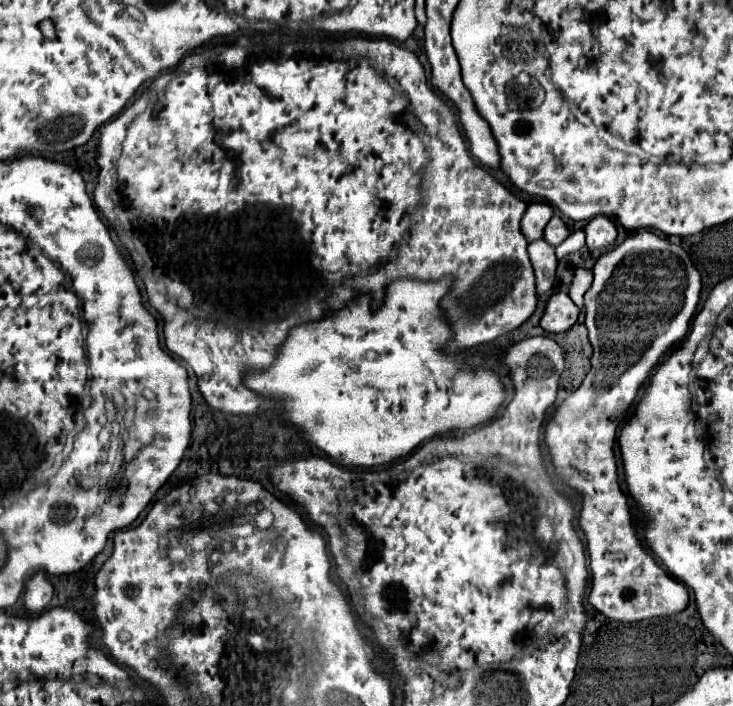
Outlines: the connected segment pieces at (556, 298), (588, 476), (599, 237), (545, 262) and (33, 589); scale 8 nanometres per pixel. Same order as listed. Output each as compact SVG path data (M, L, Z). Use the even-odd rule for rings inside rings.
M554 292L546 304L540 326L546 332L566 332L578 318L578 306L570 300L568 292Z
M648 230L634 232L620 246L602 254L596 260L592 274L594 282L584 294L584 324L594 348L592 368L586 374L582 386L568 394L568 398L556 408L554 416L546 422L546 446L556 470L572 470L570 486L582 494L580 528L586 534L592 564L592 590L588 602L610 620L640 622L682 612L688 606L690 594L682 582L672 578L656 564L656 560L648 554L638 538L638 532L632 524L628 496L620 490L618 482L614 438L628 408L636 400L640 388L644 388L650 380L650 374L658 366L660 358L686 338L690 320L696 314L700 302L702 278L690 256L680 246L666 242Z
M596 216L594 220L590 220L584 226L584 234L586 234L586 246L590 250L600 250L600 248L610 248L616 242L616 224L606 218L606 216Z
M540 238L528 244L528 254L534 266L534 274L536 274L536 292L544 294L552 290L554 274L556 274L554 248L544 238Z
M44 572L34 574L34 576L26 582L26 592L24 592L26 610L32 612L32 614L42 612L42 610L50 604L52 594L54 594L54 586L52 586L52 582L48 580L48 576L46 576Z

